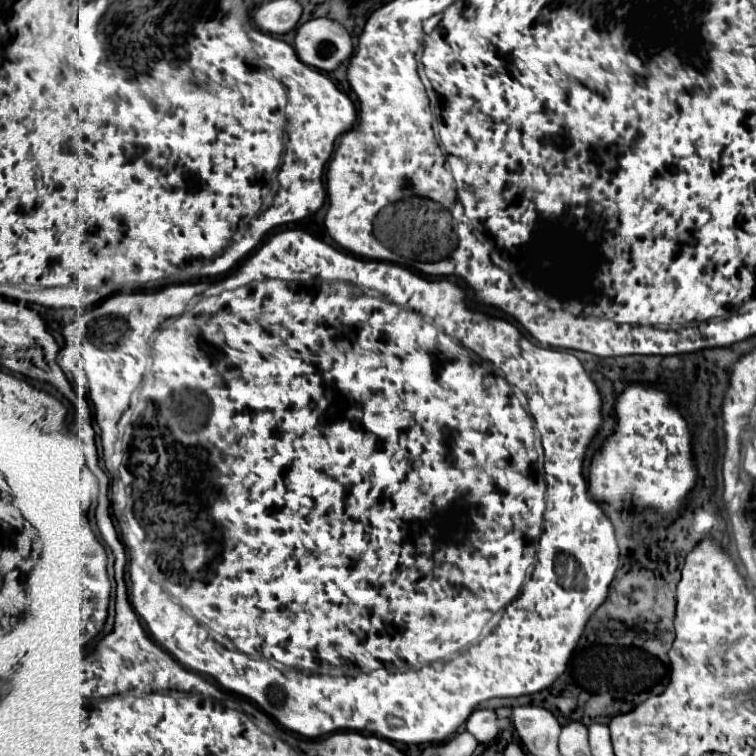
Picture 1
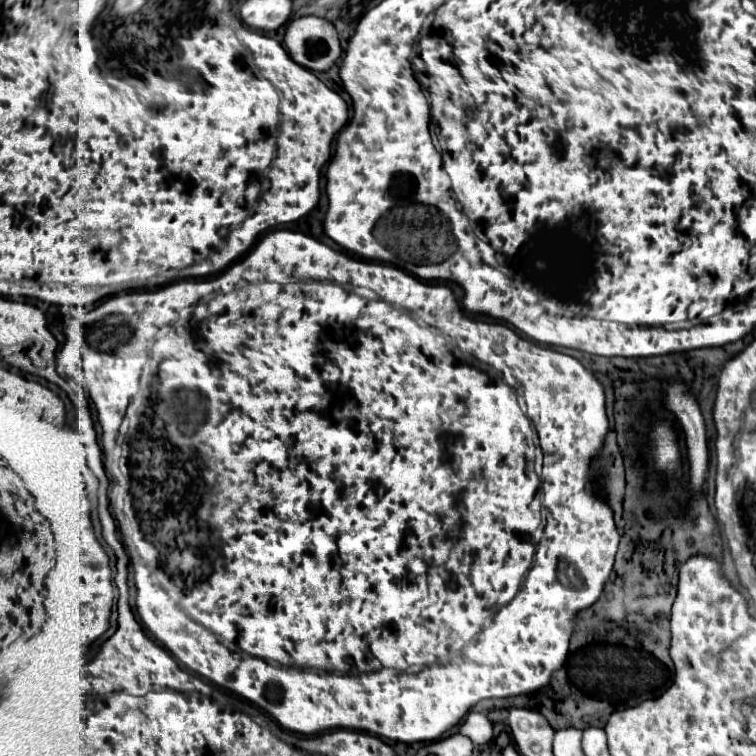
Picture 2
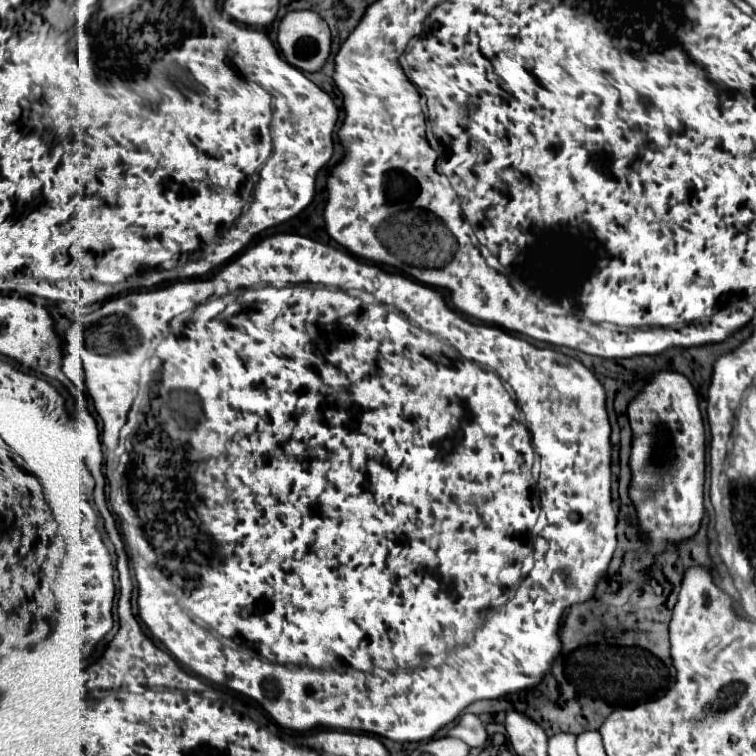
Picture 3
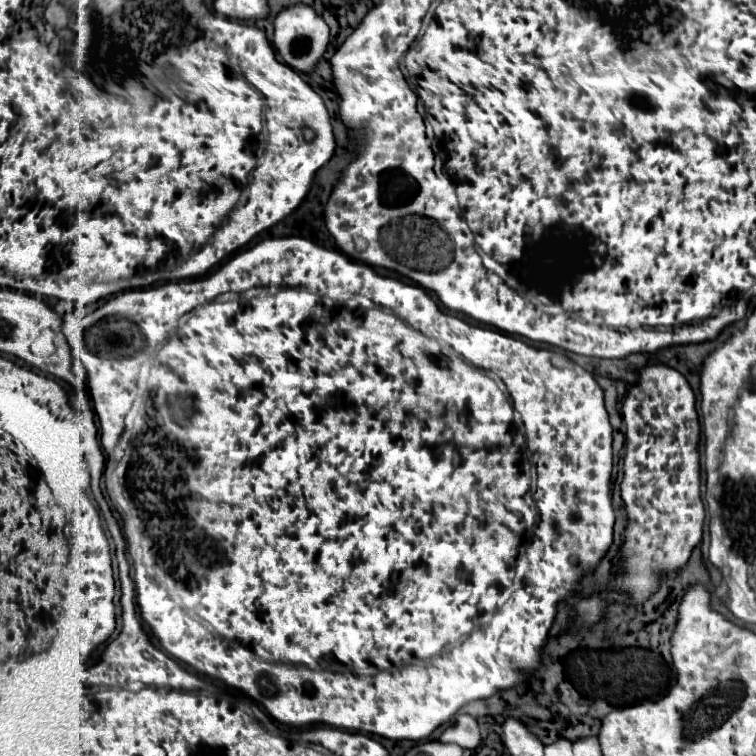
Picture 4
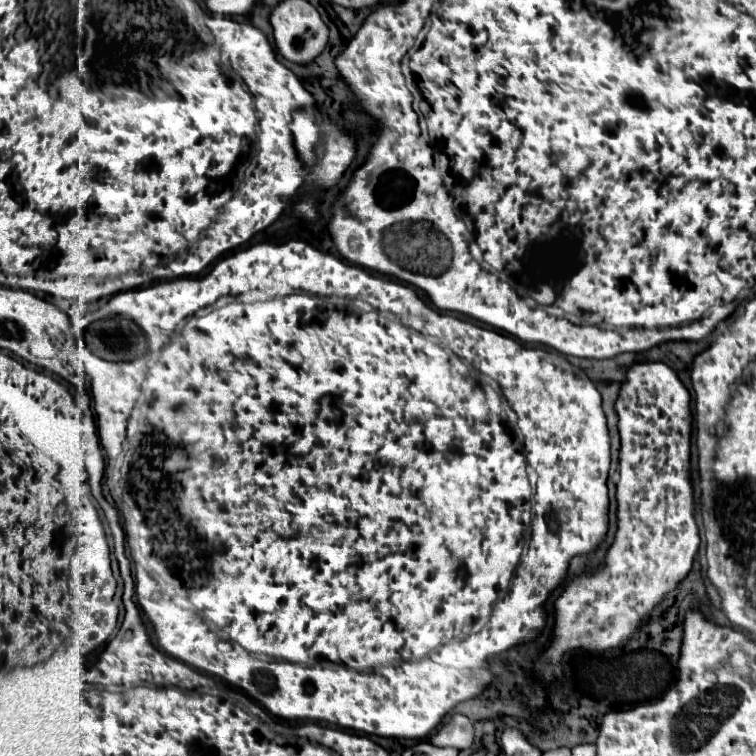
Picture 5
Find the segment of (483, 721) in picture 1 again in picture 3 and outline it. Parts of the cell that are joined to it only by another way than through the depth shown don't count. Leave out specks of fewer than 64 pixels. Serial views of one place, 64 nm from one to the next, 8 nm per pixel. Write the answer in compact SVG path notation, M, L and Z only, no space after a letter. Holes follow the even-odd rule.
M462 714L460 722L448 734L452 738L458 738L458 740L466 742L470 748L482 746L486 742L486 730L484 730L480 718L474 716L474 714Z

